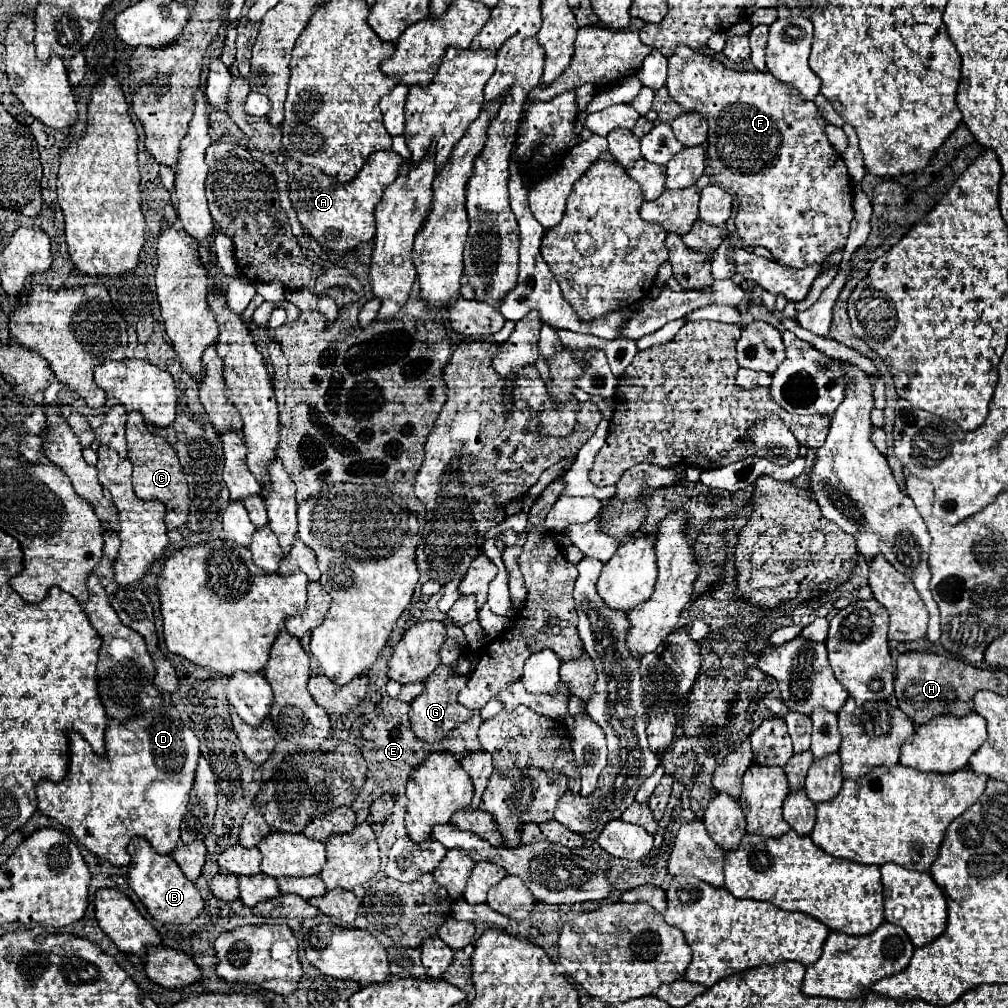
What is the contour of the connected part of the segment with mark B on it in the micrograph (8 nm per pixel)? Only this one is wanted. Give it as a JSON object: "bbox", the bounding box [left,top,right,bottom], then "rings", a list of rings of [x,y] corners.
{"bbox":[128,837,204,923],"rings":[[[132,837],[128,843],[128,853],[132,857],[130,871],[128,871],[128,883],[146,907],[146,911],[162,923],[188,923],[194,919],[202,907],[204,899],[196,885],[186,879],[178,867],[178,863],[172,859],[172,855],[160,855],[152,851],[150,843],[142,837]]]}

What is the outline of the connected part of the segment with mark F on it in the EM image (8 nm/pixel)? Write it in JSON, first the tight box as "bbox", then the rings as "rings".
{"bbox":[666,43,854,269],"rings":[[[684,43],[668,59],[666,87],[684,111],[700,111],[708,121],[708,163],[714,181],[734,193],[738,201],[736,231],[750,247],[766,247],[776,263],[804,269],[812,263],[824,263],[832,251],[846,245],[850,221],[854,219],[854,189],[844,161],[842,167],[836,167],[840,155],[826,139],[824,127],[828,121],[812,101],[804,101],[794,87],[776,81],[772,73],[732,71],[718,59],[692,51]]]}

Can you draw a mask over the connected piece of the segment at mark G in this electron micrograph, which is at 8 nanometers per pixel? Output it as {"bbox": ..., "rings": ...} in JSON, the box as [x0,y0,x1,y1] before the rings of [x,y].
{"bbox":[410,665,472,743],"rings":[[[438,665],[428,675],[424,685],[426,685],[426,689],[410,705],[410,723],[412,723],[412,731],[418,735],[418,739],[424,739],[428,743],[438,743],[454,727],[458,727],[460,723],[464,723],[472,717],[472,711],[466,709],[464,705],[460,705],[458,699],[456,699],[460,689],[466,685],[466,677],[454,675],[450,665]]]}

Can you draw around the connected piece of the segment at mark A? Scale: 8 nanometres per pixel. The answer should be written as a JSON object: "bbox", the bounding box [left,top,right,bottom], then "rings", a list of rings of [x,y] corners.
{"bbox":[288,151,404,253],"rings":[[[376,151],[350,183],[340,183],[316,167],[300,165],[292,173],[288,189],[292,207],[296,209],[302,227],[308,229],[322,247],[340,253],[352,251],[362,241],[370,241],[376,235],[374,207],[382,199],[384,187],[388,187],[398,177],[402,163],[404,159],[394,151]]]}

